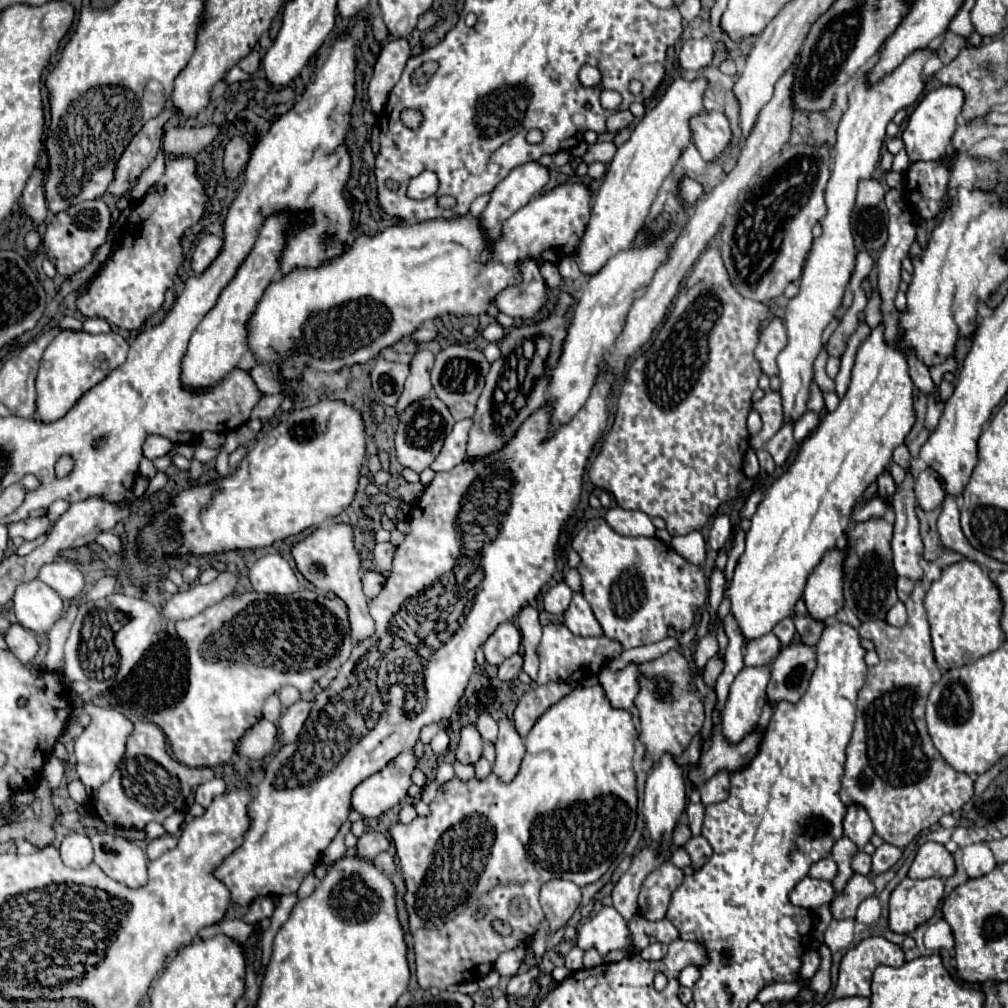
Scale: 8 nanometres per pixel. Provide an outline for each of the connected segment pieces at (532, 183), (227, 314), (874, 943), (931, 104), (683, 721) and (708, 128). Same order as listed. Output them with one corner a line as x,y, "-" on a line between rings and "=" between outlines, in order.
530,161
514,167
508,177
496,185
490,203
482,213
482,229
486,229
488,239
498,237
502,221
514,215
518,207
526,205
548,183
548,177
548,167
=
280,211
280,213
266,217
266,221
262,223
258,231
258,239
252,251
238,267
234,279
221,292
216,305
206,313
206,317
200,321
194,335
190,337
186,355
182,359
182,373
180,373
184,389
188,391
214,389
228,373
232,373
238,367
240,357
248,351
246,323
258,299
262,297
264,289
276,277
280,277
280,257
286,249
288,235
296,229
296,223
298,223
298,229
306,229
312,225
312,221
314,219
310,213
288,213
288,211
=
868,937
844,955
834,995
870,997
870,983
874,969
878,965
900,967
902,963
904,963
904,951
900,945
890,943
884,937
=
942,85
930,93
924,95
924,99
918,103
918,107
910,113
908,123
902,131
902,139
906,145
906,153
910,161
936,161
940,159
948,145
950,139
956,131
956,121
962,111
962,91
954,89
950,85
=
670,649
662,657
638,665
640,691
634,705
640,713
640,733
638,739
646,747
646,759
658,763
664,753
678,757
690,745
692,737
700,733
704,725
704,705
696,691
690,689
692,667
688,659
678,651
=
702,113
690,121
692,143
698,147
706,163
720,157
720,153
730,145
732,131
730,123
722,113

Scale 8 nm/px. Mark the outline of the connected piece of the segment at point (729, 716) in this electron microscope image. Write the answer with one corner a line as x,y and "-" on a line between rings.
770,663
760,667
744,667
730,685
726,709
722,713
724,737
732,743
740,741
758,723
766,703
766,685
770,681

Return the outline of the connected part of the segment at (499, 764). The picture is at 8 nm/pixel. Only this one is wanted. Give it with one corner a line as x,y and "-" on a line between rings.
502,717
498,721
498,739
496,739
496,763
492,767
492,771
502,777
502,781
510,781
514,779
514,775
518,773
520,761
526,753
524,747
524,739
518,735
512,719

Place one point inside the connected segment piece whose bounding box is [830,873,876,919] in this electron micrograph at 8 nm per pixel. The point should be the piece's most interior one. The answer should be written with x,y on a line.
859,887

